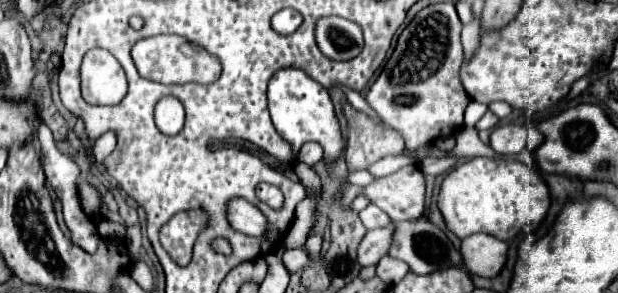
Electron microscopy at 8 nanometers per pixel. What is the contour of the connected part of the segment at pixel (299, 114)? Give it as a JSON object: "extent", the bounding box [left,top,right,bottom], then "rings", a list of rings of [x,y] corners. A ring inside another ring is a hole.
{"extent":[267,67,343,163],"rings":[[[287,67],[277,71],[271,81],[269,81],[269,91],[267,91],[267,99],[269,99],[269,113],[273,119],[273,125],[277,129],[277,133],[291,145],[293,149],[293,163],[297,163],[297,155],[301,145],[315,141],[325,149],[325,157],[327,159],[337,159],[339,151],[343,149],[343,139],[341,139],[341,131],[339,131],[339,121],[335,117],[335,109],[333,103],[329,99],[327,89],[313,81],[305,71],[295,69],[295,67]]]}

